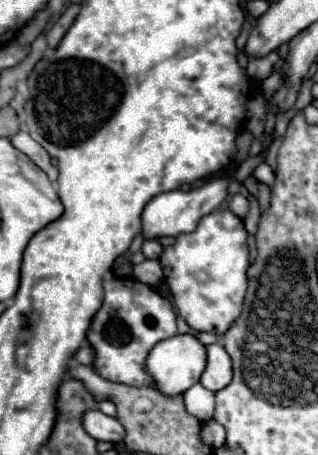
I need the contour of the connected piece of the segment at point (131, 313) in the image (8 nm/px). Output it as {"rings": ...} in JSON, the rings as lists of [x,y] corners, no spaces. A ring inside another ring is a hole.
{"rings":[[[113,275],[111,279],[103,279],[103,289],[103,305],[95,313],[87,331],[87,341],[95,351],[93,369],[107,381],[117,381],[133,387],[149,385],[151,377],[143,371],[143,363],[155,343],[169,339],[177,333],[177,317],[173,305],[153,287],[133,277],[121,279],[119,275]]]}

